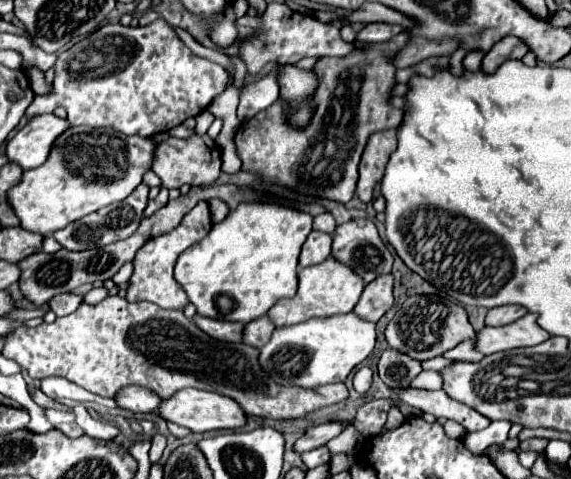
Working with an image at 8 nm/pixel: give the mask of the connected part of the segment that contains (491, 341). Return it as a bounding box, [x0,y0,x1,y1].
[474,314,550,356]

